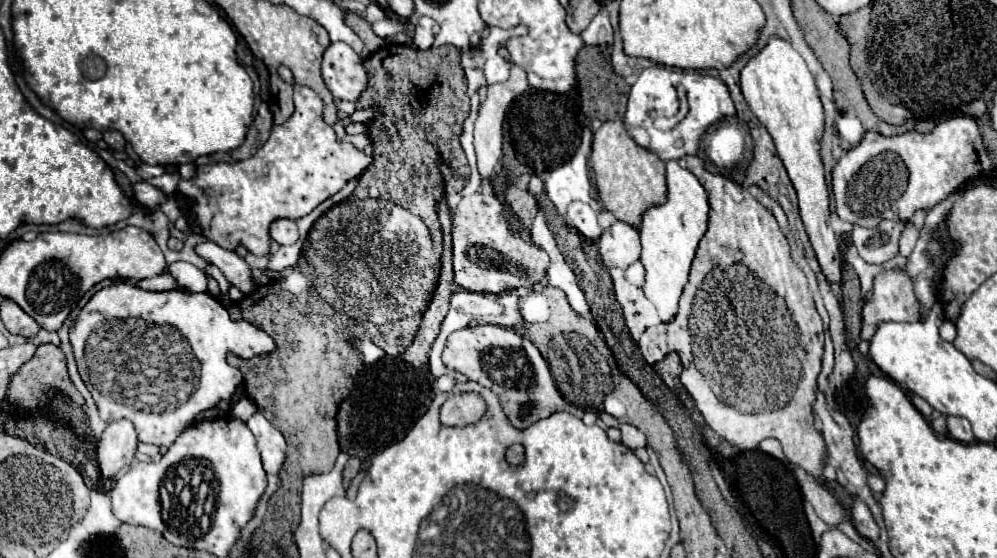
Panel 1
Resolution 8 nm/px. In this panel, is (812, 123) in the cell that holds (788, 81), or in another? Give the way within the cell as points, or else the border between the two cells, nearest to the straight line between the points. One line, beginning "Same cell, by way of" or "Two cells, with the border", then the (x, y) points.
Same cell, by way of (808, 120)

